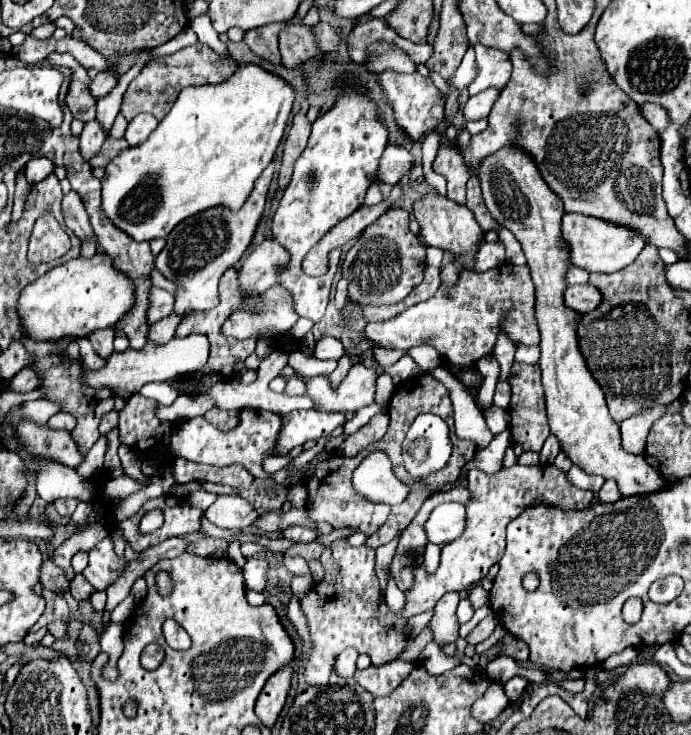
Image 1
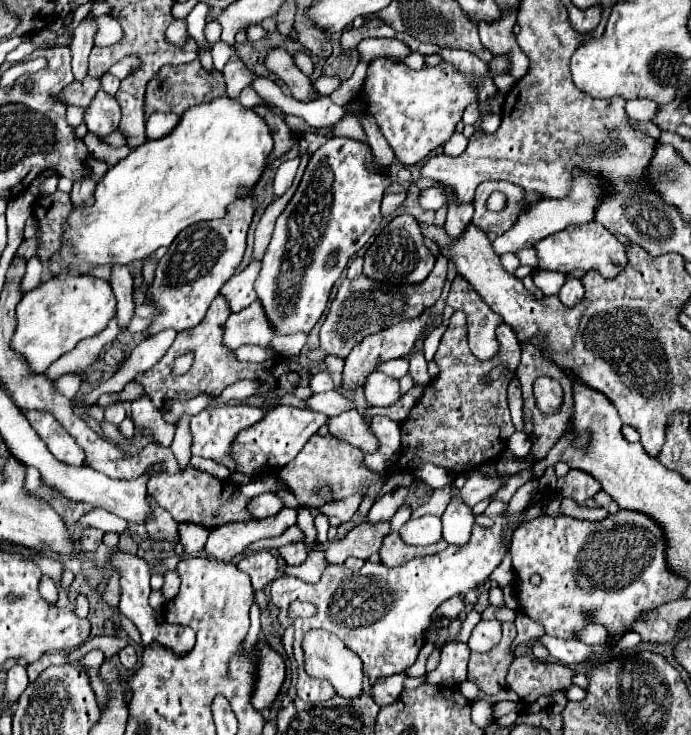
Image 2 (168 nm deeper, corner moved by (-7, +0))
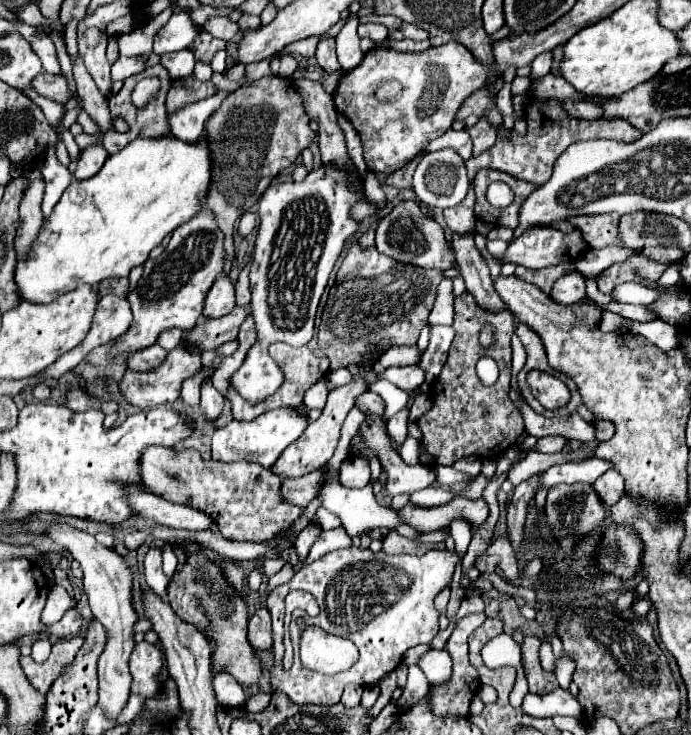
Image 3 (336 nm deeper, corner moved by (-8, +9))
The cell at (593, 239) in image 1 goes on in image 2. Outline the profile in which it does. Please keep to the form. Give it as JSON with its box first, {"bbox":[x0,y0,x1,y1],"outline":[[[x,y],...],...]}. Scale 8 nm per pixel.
{"bbox":[535,221,627,277],"outline":[[[597,221],[577,225],[577,227],[567,227],[565,231],[559,231],[557,235],[549,235],[535,243],[537,251],[537,271],[559,271],[559,273],[571,273],[575,269],[599,269],[601,275],[605,277],[615,277],[627,263],[625,247]]]}

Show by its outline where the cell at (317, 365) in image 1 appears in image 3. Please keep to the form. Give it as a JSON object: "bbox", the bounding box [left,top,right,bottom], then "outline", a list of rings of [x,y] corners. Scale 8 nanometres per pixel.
{"bbox":[373,346,420,374],"outline":[[[392,346],[387,350],[374,365],[373,371],[380,374],[386,368],[392,366],[406,366],[406,364],[418,364],[420,352],[418,348],[406,348],[406,346]]]}

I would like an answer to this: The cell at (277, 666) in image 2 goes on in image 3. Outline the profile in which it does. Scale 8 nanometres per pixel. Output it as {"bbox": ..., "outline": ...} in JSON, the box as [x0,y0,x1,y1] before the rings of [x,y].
{"bbox":[168,556,262,688],"outline":[[[188,556],[186,564],[174,574],[168,586],[168,600],[172,610],[186,622],[196,624],[208,640],[216,644],[212,652],[214,672],[228,670],[244,688],[256,686],[262,676],[262,660],[248,642],[248,612],[246,602],[226,584],[220,568],[206,556]]]}

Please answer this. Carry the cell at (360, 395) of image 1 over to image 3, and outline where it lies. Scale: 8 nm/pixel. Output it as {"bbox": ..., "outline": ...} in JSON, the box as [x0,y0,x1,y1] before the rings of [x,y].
{"bbox":[378,366,424,392],"outline":[[[402,366],[402,368],[386,368],[384,372],[378,374],[380,378],[392,382],[394,386],[398,386],[404,392],[412,392],[416,386],[420,386],[424,382],[424,372],[420,370],[420,366]]]}

